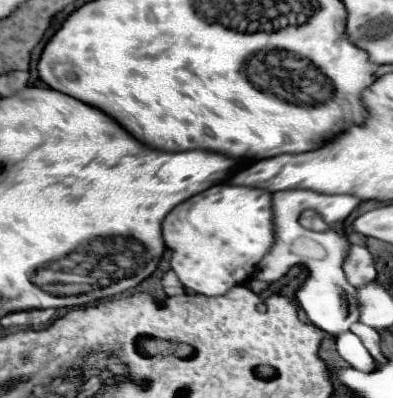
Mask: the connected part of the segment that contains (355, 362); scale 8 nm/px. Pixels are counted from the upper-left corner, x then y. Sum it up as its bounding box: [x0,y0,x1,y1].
[336,331,374,371]

